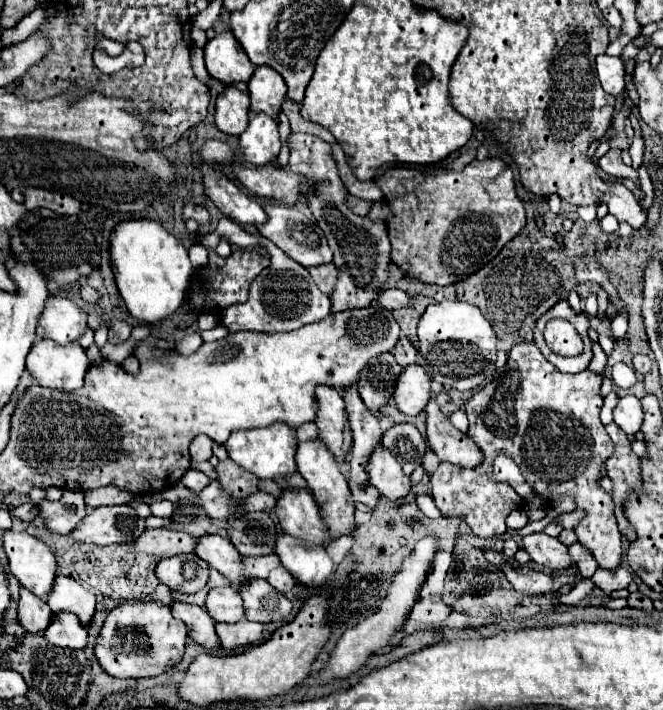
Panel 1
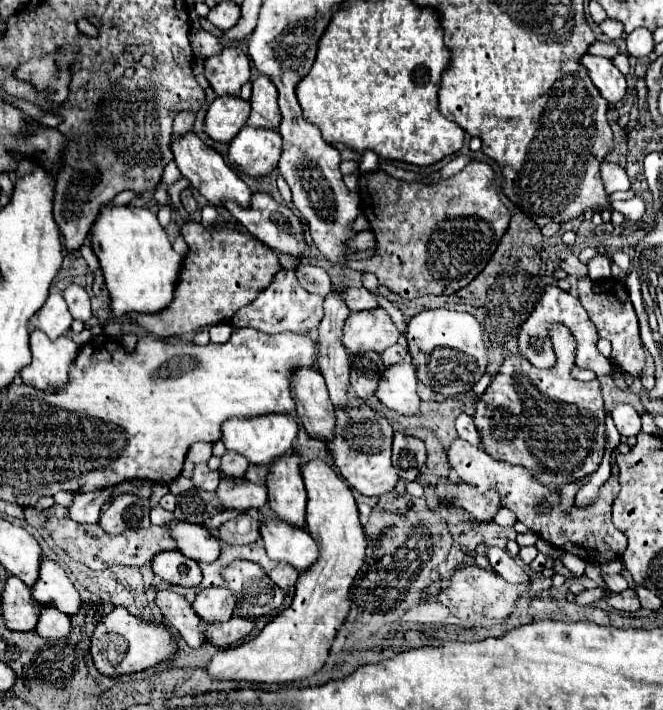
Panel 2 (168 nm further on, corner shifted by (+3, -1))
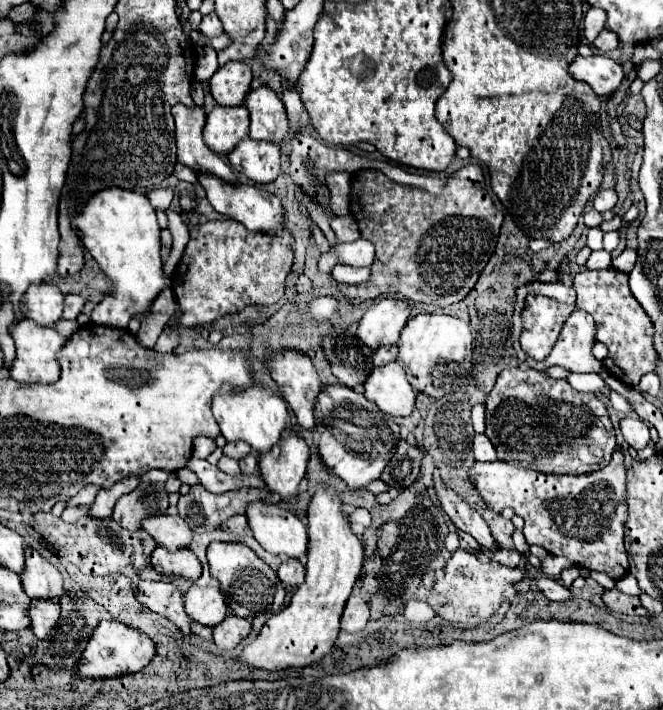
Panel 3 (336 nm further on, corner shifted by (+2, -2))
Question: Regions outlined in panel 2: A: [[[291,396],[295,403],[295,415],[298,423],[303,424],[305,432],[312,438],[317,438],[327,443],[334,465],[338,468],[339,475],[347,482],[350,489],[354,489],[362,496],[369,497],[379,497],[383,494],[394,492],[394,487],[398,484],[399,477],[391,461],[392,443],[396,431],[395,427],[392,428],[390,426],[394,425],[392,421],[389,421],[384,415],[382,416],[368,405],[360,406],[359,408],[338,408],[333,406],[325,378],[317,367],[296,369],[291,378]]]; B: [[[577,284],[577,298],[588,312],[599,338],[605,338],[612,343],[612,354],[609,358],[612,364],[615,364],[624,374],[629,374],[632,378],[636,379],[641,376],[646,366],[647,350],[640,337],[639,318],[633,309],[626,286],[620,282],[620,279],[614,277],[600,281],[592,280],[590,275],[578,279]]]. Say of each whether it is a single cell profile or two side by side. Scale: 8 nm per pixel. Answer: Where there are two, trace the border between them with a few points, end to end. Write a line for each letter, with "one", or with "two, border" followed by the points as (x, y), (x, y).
A: two, border (335, 407), (333, 410), (333, 434), (326, 442)
B: one

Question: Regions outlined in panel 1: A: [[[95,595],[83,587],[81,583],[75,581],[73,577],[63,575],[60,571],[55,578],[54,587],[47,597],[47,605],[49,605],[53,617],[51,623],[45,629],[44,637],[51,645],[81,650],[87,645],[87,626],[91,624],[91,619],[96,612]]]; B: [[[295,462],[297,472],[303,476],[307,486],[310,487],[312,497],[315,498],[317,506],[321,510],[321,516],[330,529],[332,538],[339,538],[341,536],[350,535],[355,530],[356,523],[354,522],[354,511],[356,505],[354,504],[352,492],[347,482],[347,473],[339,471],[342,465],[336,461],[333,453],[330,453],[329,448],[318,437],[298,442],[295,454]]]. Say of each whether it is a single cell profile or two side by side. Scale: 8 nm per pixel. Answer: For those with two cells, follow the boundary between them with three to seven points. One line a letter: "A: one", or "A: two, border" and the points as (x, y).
A: two, border (54, 614), (61, 611), (70, 611), (86, 628)
B: one

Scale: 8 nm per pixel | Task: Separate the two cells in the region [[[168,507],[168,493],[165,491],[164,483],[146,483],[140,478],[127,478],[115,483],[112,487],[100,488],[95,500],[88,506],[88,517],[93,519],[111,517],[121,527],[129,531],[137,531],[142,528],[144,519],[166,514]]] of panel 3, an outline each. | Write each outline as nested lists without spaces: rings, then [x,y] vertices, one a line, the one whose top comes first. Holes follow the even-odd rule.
[[[127,478],[117,482],[112,487],[102,489],[95,496],[95,500],[88,506],[88,517],[93,519],[107,519],[111,517],[115,503],[122,495],[133,491],[140,483],[140,478]]]
[[[140,480],[133,491],[117,500],[111,519],[129,531],[137,531],[142,528],[144,519],[166,514],[168,507],[168,493],[164,483],[146,483]]]

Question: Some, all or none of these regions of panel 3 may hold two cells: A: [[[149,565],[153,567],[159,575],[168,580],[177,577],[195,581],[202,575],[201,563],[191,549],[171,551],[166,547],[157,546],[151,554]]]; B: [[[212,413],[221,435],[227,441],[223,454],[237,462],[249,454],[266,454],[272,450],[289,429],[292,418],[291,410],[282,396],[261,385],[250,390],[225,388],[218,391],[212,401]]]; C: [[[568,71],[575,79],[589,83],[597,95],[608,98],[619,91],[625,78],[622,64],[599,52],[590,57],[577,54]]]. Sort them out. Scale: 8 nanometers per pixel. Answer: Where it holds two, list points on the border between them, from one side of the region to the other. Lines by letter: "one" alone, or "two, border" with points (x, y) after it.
A: one
B: two, border (227, 442), (244, 441), (253, 452)
C: one

